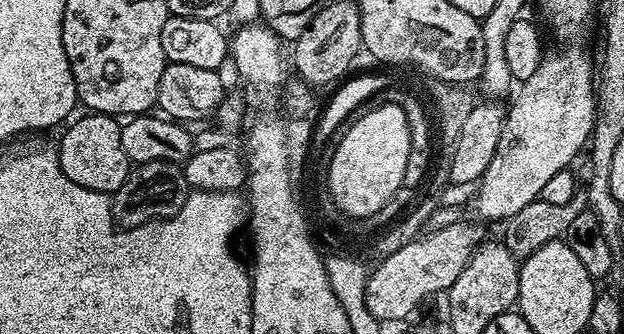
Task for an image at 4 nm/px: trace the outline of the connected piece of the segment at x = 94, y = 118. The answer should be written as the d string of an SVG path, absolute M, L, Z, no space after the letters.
M84 113L81 119L75 119L63 128L64 136L58 142L62 173L66 173L74 185L82 185L82 189L94 189L103 195L114 193L124 184L130 170L128 154L122 149L121 120L99 113Z

